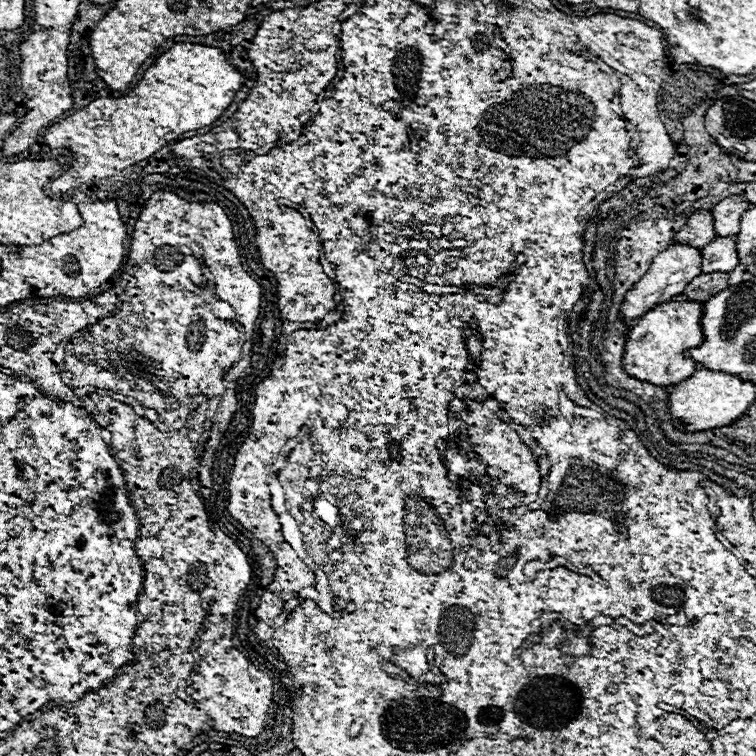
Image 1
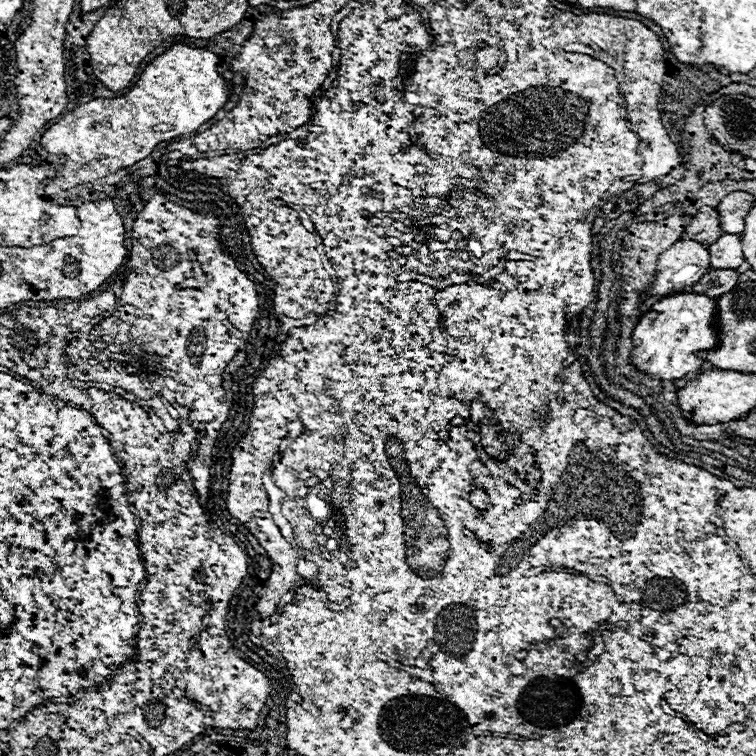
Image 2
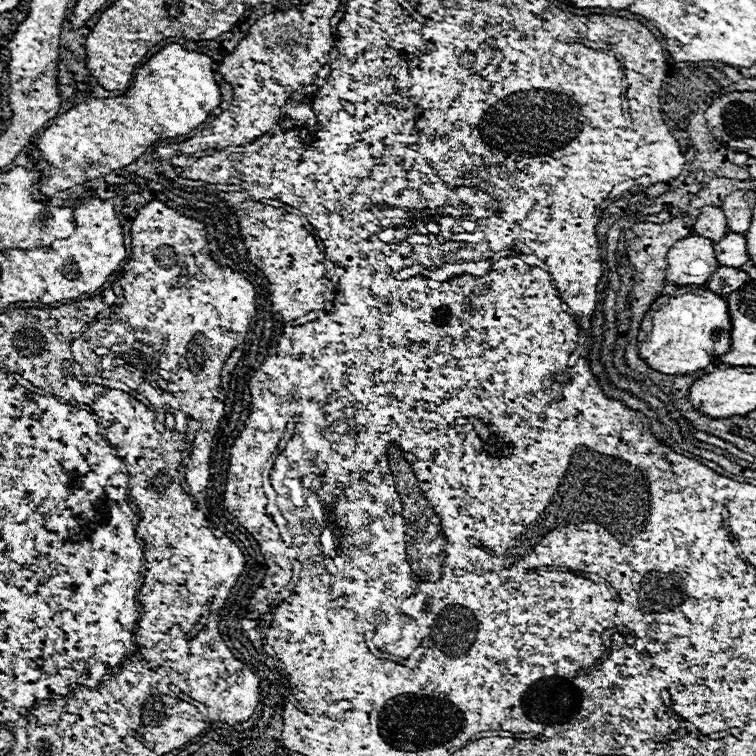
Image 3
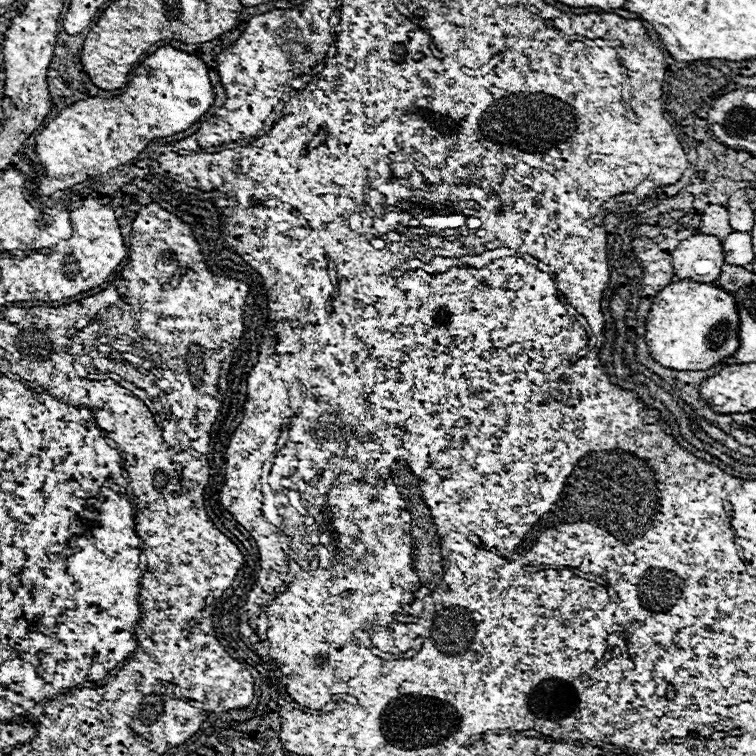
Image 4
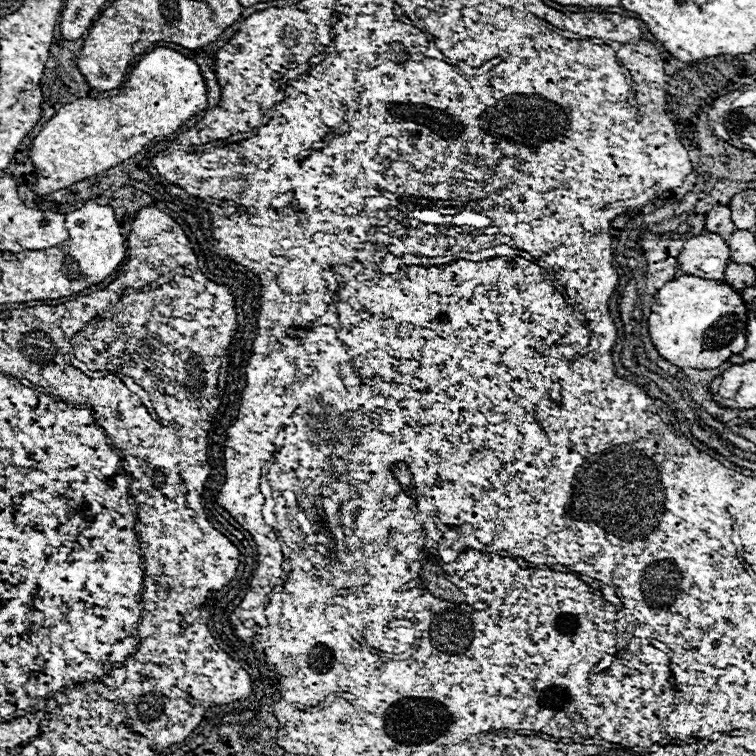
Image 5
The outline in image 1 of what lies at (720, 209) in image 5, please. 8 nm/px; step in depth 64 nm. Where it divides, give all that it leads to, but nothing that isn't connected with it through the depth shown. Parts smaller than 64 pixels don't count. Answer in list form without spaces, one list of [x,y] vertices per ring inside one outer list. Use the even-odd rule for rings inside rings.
[[[696,210],[688,224],[674,236],[676,244],[692,244],[696,248],[704,248],[716,238],[714,216],[710,210]]]

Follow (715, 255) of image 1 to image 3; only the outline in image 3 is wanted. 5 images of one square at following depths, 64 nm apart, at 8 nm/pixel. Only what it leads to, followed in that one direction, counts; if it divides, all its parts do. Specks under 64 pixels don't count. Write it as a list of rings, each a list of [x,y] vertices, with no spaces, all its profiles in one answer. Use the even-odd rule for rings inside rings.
[[[732,232],[726,234],[720,242],[716,242],[716,256],[720,260],[720,266],[740,268],[750,260],[746,252],[746,236]]]

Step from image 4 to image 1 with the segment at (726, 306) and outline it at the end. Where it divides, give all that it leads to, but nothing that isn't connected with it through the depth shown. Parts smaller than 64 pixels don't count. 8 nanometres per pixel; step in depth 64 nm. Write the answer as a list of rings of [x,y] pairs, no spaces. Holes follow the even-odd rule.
[[[668,300],[646,312],[628,332],[624,370],[630,376],[656,386],[678,384],[692,376],[692,372],[696,372],[696,360],[688,360],[684,352],[698,348],[704,342],[702,312],[704,302],[698,300]]]

